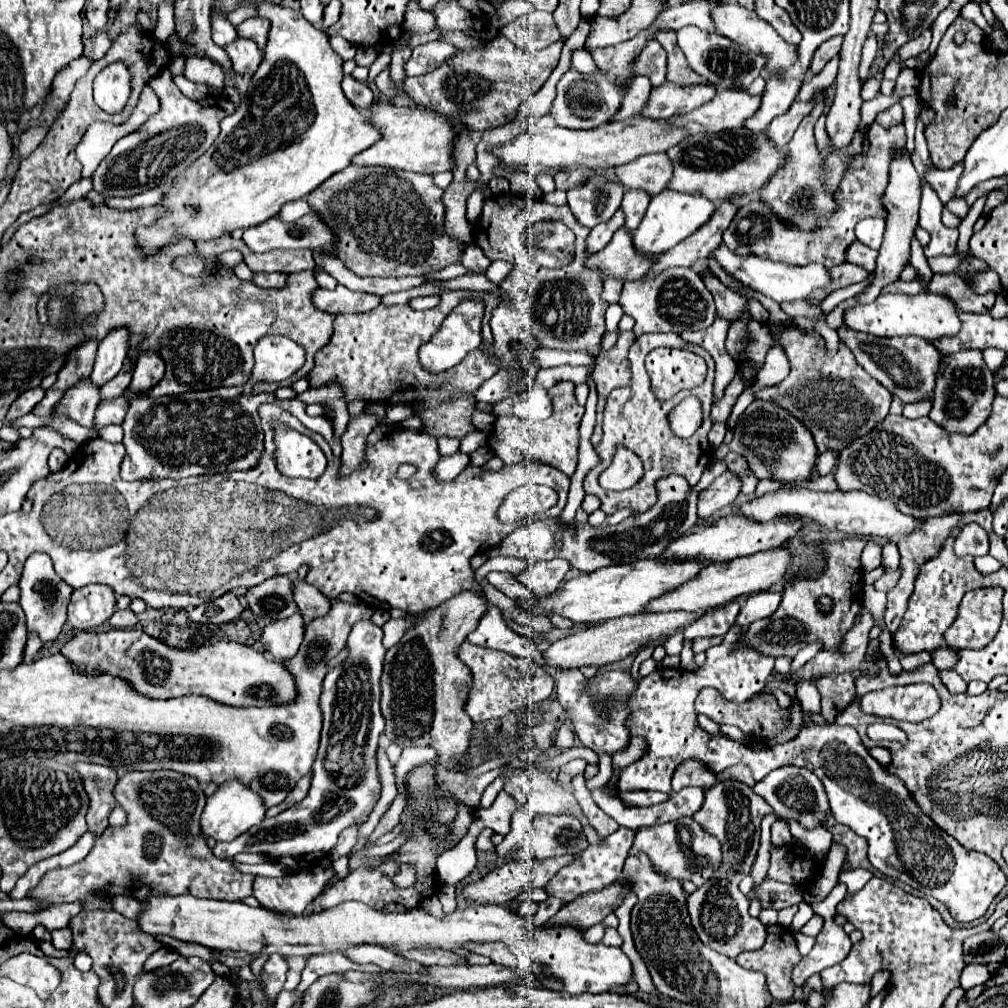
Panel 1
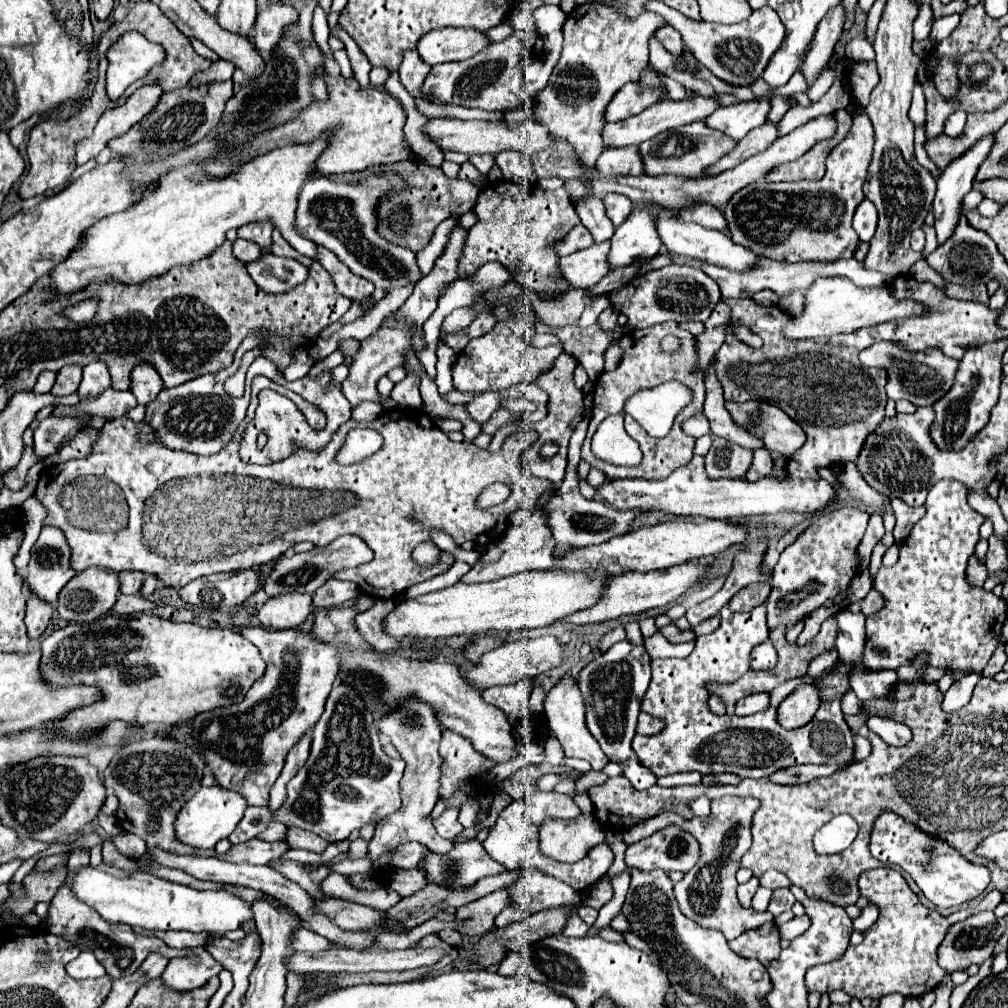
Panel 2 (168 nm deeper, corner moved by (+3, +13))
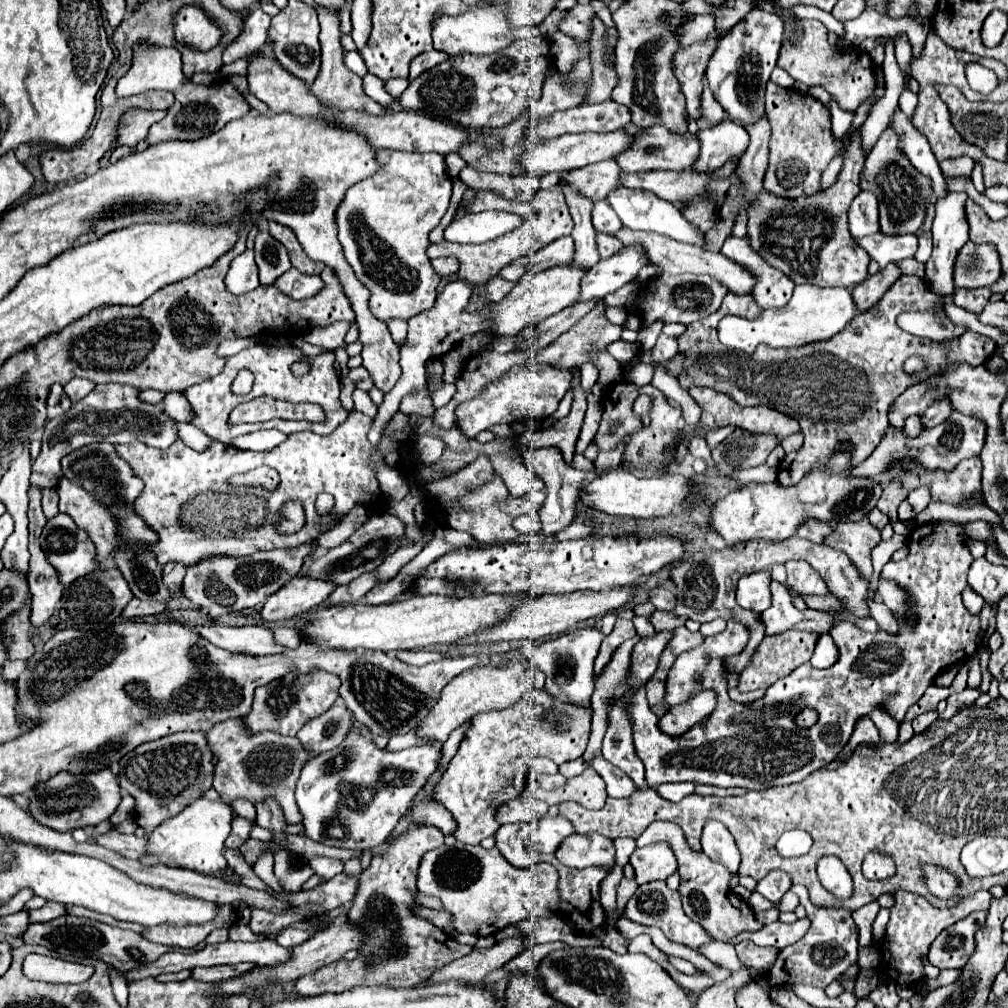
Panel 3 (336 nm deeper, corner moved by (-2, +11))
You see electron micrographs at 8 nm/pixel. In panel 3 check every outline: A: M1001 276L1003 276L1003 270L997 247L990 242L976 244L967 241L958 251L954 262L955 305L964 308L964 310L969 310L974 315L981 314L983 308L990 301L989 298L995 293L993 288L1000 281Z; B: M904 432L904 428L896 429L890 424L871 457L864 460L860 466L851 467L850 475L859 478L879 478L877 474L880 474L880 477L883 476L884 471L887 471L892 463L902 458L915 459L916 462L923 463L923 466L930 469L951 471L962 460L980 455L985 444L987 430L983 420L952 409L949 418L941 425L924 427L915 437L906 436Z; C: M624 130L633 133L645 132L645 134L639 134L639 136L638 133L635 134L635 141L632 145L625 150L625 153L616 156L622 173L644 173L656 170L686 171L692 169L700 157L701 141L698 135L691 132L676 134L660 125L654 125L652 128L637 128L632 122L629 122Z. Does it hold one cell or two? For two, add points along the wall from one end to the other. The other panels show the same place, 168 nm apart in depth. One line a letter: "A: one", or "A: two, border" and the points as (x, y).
A: two, border (992, 288), (981, 286), (972, 289), (956, 289)
B: one
C: one

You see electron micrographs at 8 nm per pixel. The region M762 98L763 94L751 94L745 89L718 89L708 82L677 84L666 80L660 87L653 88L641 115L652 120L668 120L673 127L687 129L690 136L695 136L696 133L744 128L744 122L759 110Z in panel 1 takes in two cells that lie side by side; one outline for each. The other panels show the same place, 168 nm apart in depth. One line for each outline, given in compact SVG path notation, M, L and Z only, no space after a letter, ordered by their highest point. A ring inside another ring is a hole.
M666 80L660 87L653 88L647 106L641 115L652 120L668 120L691 113L715 97L718 88L708 82L696 84L677 84Z
M719 89L711 101L691 113L676 115L669 123L687 129L690 136L744 128L744 122L759 110L762 98L763 94L751 94L745 89Z

